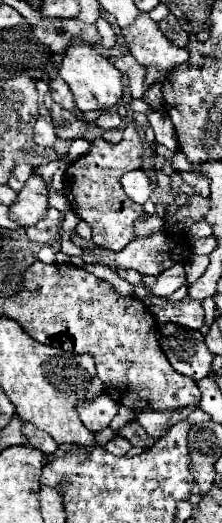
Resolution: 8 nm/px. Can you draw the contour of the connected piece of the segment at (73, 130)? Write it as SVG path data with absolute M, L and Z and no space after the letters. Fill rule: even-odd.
M46 92L46 98L44 98L44 104L46 108L50 110L52 118L54 118L54 126L56 126L56 134L60 138L66 138L66 140L74 140L74 138L82 138L86 134L86 124L76 120L68 110L60 108L58 104L52 102L52 96L50 92Z

